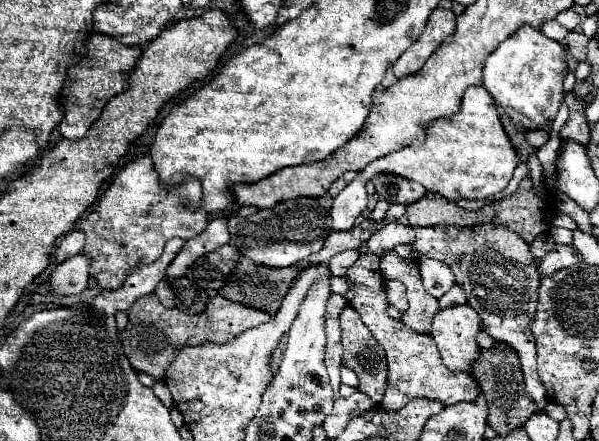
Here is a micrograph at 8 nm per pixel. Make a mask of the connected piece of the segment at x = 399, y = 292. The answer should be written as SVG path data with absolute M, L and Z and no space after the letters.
M387 281L387 299L393 307L405 313L407 299L405 299L405 285L401 281Z

